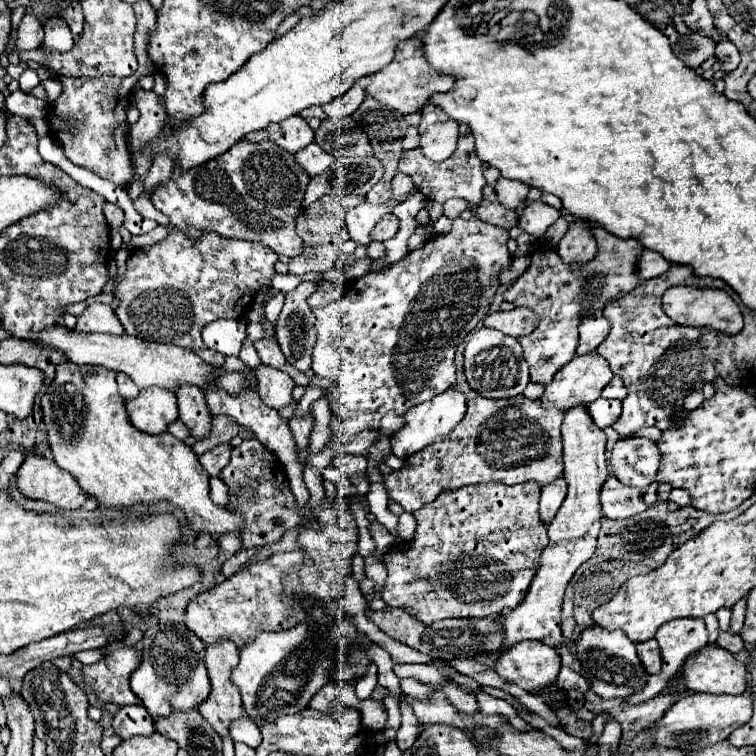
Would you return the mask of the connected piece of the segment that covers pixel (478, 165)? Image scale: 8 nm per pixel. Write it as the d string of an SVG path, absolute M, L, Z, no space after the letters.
M461 125L461 135L459 135L459 147L457 151L441 161L441 163L435 163L435 161L429 161L427 157L423 157L423 153L419 149L413 149L413 151L405 151L401 155L401 161L399 161L399 171L407 173L413 177L413 183L415 187L429 199L429 201L437 201L437 203L445 203L453 197L457 199L465 199L469 201L471 205L477 205L481 199L483 199L483 187L485 187L485 177L483 177L483 171L487 169L487 163L483 163L477 153L475 153L475 139L473 139L473 133Z

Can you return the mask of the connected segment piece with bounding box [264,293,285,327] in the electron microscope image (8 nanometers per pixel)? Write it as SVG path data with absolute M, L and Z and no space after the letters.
M279 293L269 299L269 301L265 304L264 314L265 317L271 322L271 324L275 327L280 311L283 307L285 300L285 294Z

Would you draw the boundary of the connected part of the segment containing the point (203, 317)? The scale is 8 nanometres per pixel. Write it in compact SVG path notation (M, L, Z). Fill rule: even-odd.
M173 229L161 243L129 253L127 271L119 277L115 289L115 297L121 301L115 313L127 335L181 345L211 365L223 365L225 357L205 347L201 329L217 319L239 319L245 310L247 314L255 293L263 285L271 287L277 261L279 255L267 245L223 241L223 237L215 233L193 243L187 241L179 229Z

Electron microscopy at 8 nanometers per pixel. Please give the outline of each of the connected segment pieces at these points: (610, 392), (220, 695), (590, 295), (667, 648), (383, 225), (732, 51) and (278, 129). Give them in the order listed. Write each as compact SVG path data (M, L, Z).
M613 376L612 380L603 388L601 395L605 399L623 399L627 396L627 387L619 376Z
M219 641L215 645L207 645L205 667L207 667L209 681L211 681L211 695L203 705L199 705L199 713L217 731L219 737L227 737L229 735L229 725L235 719L245 715L243 705L241 705L239 689L235 689L235 685L231 685L231 671L237 663L239 663L239 649L235 645L231 645L231 641Z
M601 227L595 229L595 237L597 257L591 263L571 271L561 263L555 251L535 251L529 269L503 293L505 301L515 303L517 307L529 307L541 317L537 331L519 339L533 383L551 383L555 373L575 357L577 327L581 319L597 317L609 301L629 293L639 283L635 269L635 261L643 251L639 241L619 239Z
M675 619L661 625L655 633L655 639L659 641L663 667L659 675L651 675L647 681L647 687L643 687L641 693L635 693L633 697L627 697L631 703L641 703L651 697L655 697L659 691L665 689L667 681L675 677L683 661L707 645L707 629L703 619Z
M389 213L379 221L379 225L375 227L375 233L371 233L371 237L375 241L387 241L387 239L395 237L397 229L399 229L399 219L393 213Z
M721 41L715 45L715 59L721 61L721 71L731 73L739 65L739 51L731 41Z
M293 115L281 123L271 123L267 131L269 139L275 141L279 147L287 149L289 153L297 153L313 141L313 129L299 115Z

